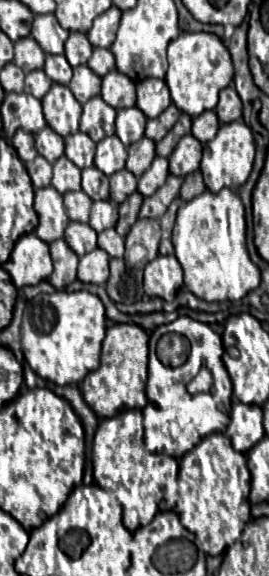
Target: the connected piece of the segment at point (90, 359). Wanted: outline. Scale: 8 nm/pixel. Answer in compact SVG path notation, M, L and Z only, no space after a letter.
M54 291L36 295L24 311L22 349L28 365L40 377L56 385L80 383L100 365L100 349L106 331L106 313L98 295L90 291Z

